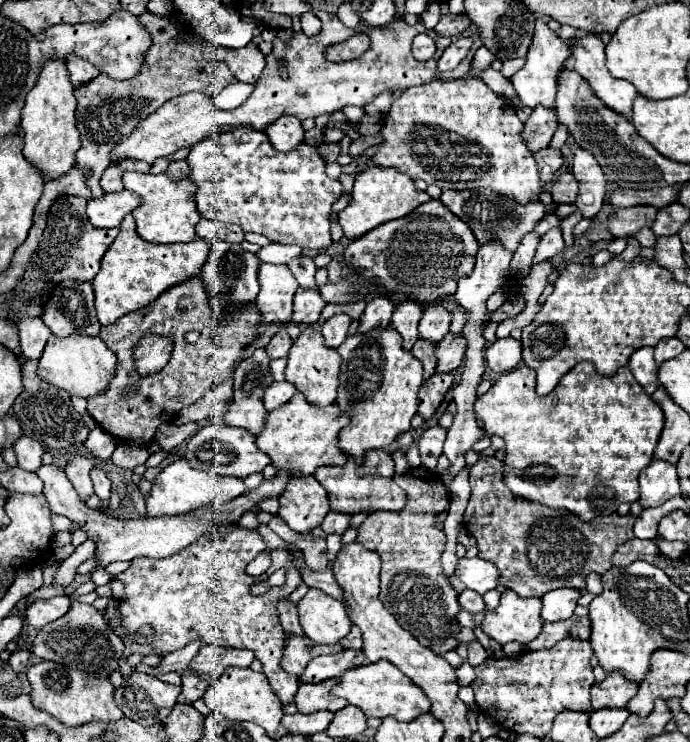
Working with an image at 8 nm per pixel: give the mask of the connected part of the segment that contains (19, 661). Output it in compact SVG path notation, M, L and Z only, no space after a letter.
M14 652L10 656L10 666L16 674L22 674L28 666L28 660L30 660L30 652Z

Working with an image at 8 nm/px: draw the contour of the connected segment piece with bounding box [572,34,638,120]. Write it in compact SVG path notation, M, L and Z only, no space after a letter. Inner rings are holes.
M588 34L572 46L572 66L588 82L592 92L614 112L632 118L632 102L638 96L630 82L616 80L606 68L604 44L596 34Z

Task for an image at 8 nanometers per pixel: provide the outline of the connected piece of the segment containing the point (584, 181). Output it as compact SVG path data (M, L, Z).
M578 148L572 160L572 174L580 184L580 194L574 202L576 210L582 214L582 218L594 218L600 212L606 196L604 172L588 150Z

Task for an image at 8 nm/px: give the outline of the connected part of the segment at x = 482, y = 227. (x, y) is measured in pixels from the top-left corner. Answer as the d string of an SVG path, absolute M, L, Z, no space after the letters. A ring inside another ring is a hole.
M488 188L444 190L440 196L440 202L470 226L478 242L492 242L492 238L496 238L508 252L516 252L522 238L528 232L532 232L536 224L546 216L546 208L540 198L534 198L532 202L528 202L528 206L522 206L520 210L516 210L512 208L512 202L508 202L508 198L500 198L500 194L492 194L492 190Z

